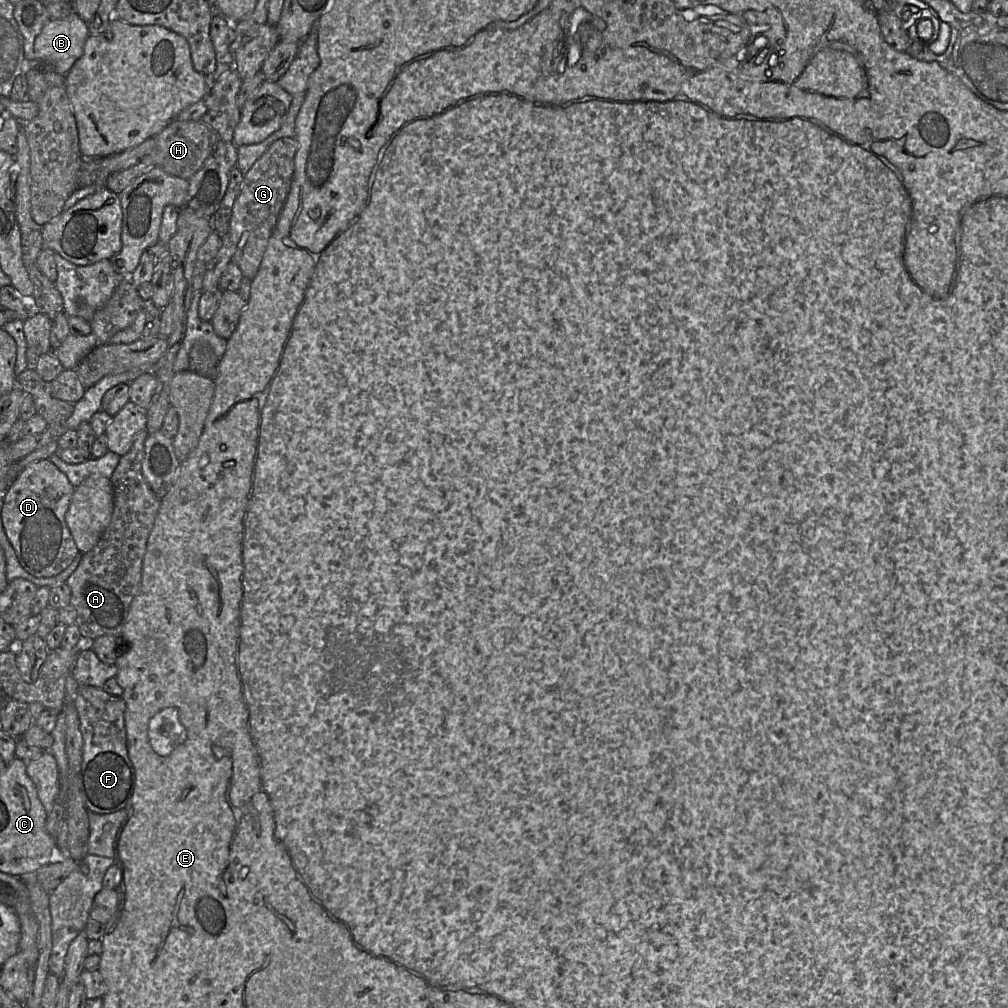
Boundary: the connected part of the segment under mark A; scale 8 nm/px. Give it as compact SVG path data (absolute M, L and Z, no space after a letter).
M142 430L129 452L120 457L110 481L113 486L113 513L111 521L102 537L92 550L82 555L76 570L67 579L71 590L70 605L76 611L76 622L84 642L93 642L104 635L121 636L130 604L140 590L143 560L147 541L156 519L161 499L159 499L146 482L142 473L144 445L148 432Z

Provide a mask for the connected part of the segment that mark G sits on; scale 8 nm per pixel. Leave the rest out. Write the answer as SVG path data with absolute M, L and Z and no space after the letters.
M284 137L272 143L244 175L241 191L233 205L229 233L234 244L232 262L252 280L260 267L268 241L287 199L294 174L298 141Z

